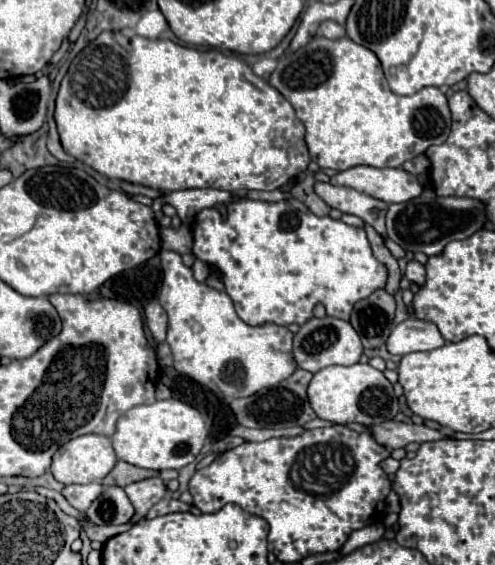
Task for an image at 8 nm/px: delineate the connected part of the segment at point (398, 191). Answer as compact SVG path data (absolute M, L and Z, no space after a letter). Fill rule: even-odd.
M355 166L339 172L331 178L333 186L349 186L387 204L409 202L423 194L423 186L417 176L405 172L403 168L371 168Z

